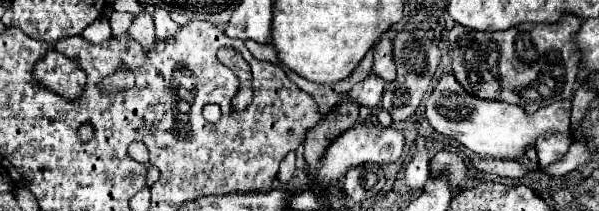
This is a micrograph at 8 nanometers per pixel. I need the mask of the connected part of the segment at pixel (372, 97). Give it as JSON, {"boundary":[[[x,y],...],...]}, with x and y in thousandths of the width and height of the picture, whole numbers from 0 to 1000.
{"boundary":[[[616,346],[606,384],[599,384],[599,393],[589,403],[589,422],[583,431],[583,450],[586,450],[589,469],[596,469],[599,498],[626,507],[626,498],[636,479],[639,422],[643,422],[643,384],[639,384],[633,355]]]}

